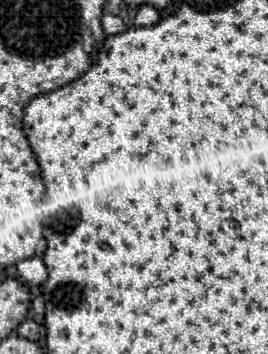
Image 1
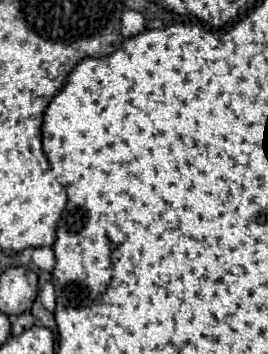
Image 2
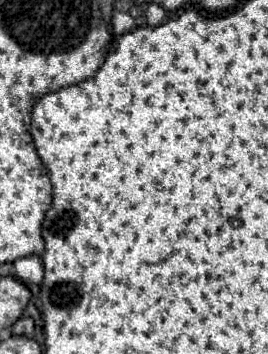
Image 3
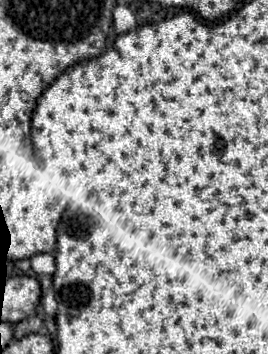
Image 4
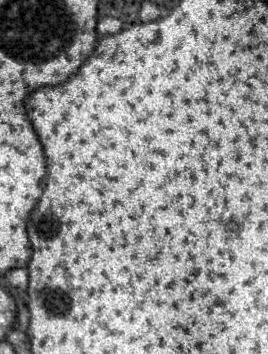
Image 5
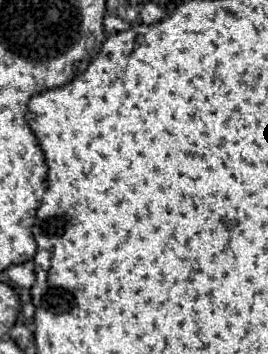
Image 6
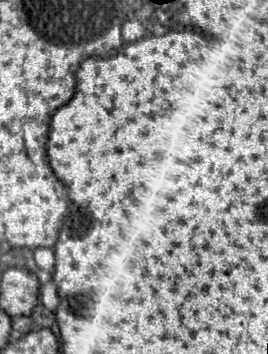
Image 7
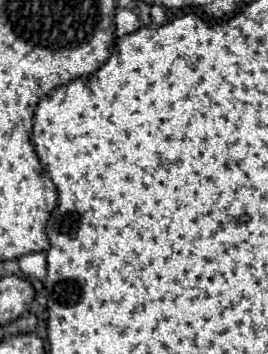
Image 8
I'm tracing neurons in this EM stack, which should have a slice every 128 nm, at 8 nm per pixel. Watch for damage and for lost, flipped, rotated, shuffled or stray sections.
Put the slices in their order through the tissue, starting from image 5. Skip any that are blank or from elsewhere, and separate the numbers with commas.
5, 6, 1, 3, 8, 4, 2, 7

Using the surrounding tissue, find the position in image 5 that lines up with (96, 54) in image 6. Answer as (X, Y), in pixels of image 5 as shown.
(96, 54)

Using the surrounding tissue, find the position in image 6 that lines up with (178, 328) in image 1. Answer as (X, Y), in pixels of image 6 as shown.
(172, 330)

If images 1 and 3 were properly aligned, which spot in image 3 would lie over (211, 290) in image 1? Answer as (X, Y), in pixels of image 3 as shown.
(205, 292)

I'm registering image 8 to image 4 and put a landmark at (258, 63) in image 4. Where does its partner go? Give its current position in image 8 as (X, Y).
(263, 66)

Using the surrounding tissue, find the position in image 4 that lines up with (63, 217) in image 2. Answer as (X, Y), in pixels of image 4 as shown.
(68, 220)

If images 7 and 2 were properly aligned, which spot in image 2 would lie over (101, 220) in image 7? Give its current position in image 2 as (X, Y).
(103, 215)

